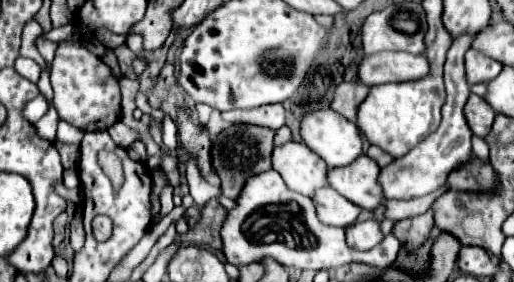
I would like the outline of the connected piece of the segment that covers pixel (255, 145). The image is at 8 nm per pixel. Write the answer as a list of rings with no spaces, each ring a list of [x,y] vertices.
[[[233,123],[225,131],[219,133],[211,147],[211,163],[215,173],[221,179],[221,193],[231,199],[239,199],[241,189],[245,187],[249,177],[255,177],[263,171],[271,169],[271,153],[273,153],[273,129],[247,125],[247,123]]]

